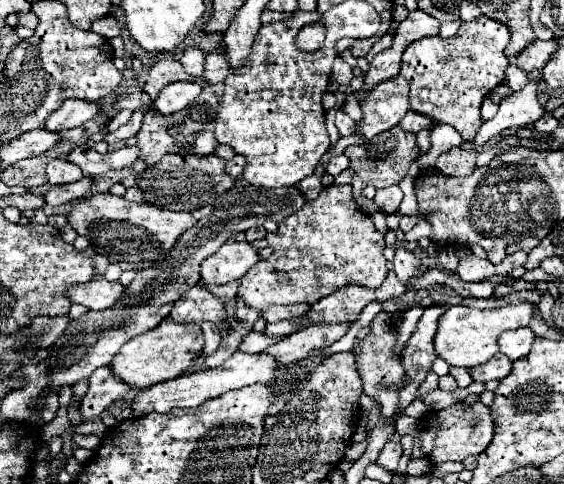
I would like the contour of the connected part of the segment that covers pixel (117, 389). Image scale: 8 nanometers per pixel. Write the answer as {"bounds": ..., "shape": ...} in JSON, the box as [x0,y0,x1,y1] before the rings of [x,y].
{"bounds":[79,366,131,420],"shape":[[[103,366],[95,370],[89,378],[89,392],[85,394],[79,412],[85,420],[91,420],[99,416],[109,404],[113,404],[119,398],[125,398],[131,392],[131,386],[127,386],[119,376],[113,374],[109,366]]]}

